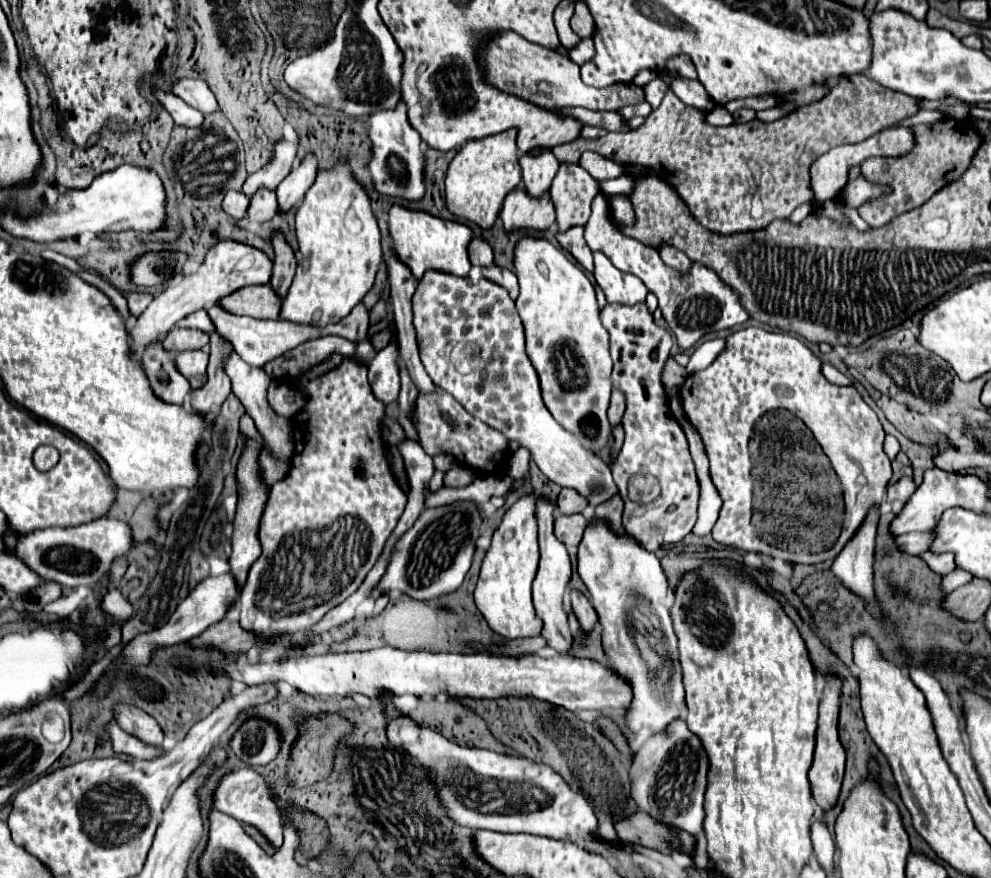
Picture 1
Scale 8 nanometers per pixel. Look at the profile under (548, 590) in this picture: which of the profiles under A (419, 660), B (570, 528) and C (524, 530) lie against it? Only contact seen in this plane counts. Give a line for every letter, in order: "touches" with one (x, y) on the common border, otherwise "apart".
A: touches (561, 653)
B: touches (555, 535)
C: touches (537, 567)

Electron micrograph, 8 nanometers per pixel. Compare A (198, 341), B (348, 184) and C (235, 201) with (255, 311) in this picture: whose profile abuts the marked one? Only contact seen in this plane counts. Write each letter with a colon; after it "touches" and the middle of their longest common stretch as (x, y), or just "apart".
A: apart
B: touches (279, 308)
C: apart

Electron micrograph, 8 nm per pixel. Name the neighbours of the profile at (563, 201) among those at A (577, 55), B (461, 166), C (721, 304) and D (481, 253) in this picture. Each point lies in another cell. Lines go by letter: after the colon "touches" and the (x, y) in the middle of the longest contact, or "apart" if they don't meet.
A: apart
B: apart
C: touches (590, 209)
D: apart

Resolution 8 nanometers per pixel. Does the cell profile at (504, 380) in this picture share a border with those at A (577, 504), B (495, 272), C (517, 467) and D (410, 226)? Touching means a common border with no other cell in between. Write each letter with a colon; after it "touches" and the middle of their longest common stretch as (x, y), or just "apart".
A: touches (578, 494)
B: touches (501, 287)
C: touches (529, 450)
D: touches (442, 272)

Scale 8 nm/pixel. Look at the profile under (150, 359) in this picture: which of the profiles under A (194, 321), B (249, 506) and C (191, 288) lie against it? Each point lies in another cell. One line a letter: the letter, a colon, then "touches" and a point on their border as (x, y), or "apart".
A: apart
B: apart
C: touches (151, 344)

